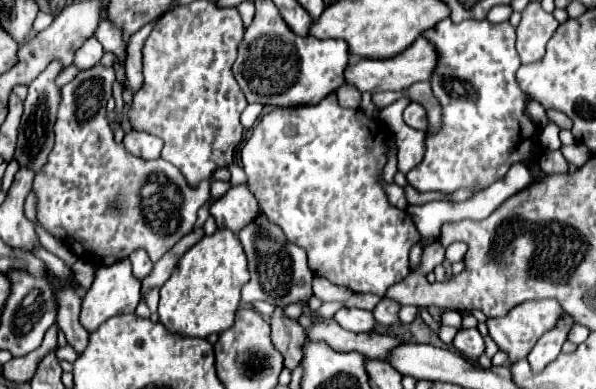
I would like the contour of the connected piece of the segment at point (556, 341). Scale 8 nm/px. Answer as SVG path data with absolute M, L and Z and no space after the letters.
M563 314L563 316L559 318L559 324L555 324L555 328L551 328L551 332L547 332L545 336L541 336L541 338L537 340L535 348L533 348L533 350L529 352L529 356L527 356L527 360L529 360L531 368L533 368L533 372L541 372L549 362L553 362L553 360L559 356L561 346L563 346L563 342L567 340L567 334L569 334L571 326L573 326L571 316Z

